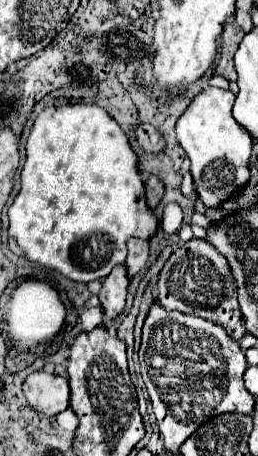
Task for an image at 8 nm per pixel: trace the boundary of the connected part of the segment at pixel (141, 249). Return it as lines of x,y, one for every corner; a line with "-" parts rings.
130,238
128,240
128,258
126,258
126,268
128,276
134,276
138,270
144,268
148,258
148,242
140,238

